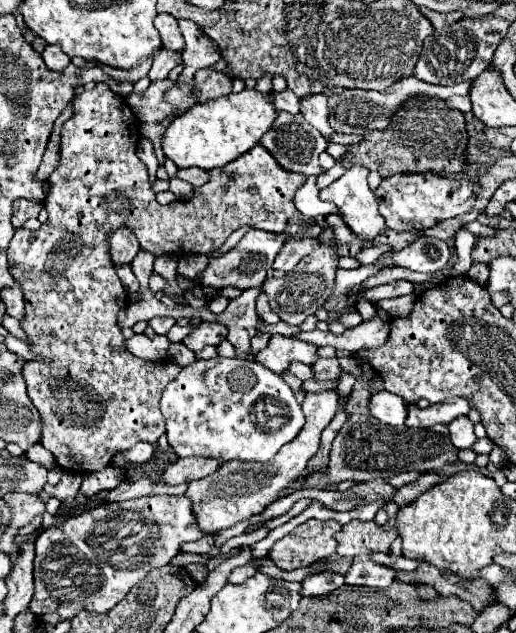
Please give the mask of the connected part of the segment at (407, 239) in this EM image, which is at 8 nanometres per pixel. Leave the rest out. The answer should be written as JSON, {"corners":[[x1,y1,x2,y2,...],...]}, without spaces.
{"corners":[[391,229,378,234,374,240,372,240,373,246,390,246,392,250,400,250,400,248,406,248,408,244,416,242,420,236,422,236,424,230,408,230,404,234,398,234,398,232,392,232]]}

